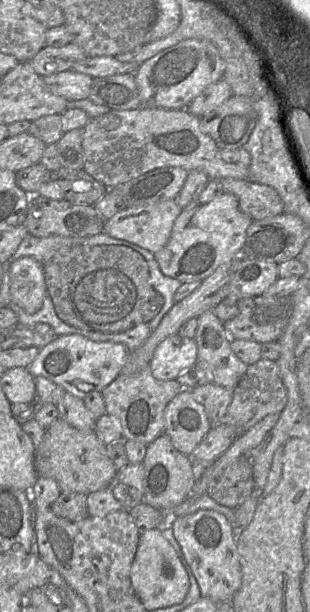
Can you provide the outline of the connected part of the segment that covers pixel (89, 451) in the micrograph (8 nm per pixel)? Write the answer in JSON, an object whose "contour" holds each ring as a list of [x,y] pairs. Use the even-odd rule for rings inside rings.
{"contour":[[[57,418],[45,431],[43,440],[35,449],[35,470],[38,477],[53,478],[61,492],[88,495],[109,487],[116,469],[108,455],[107,446],[98,438],[95,431],[82,431]]]}

